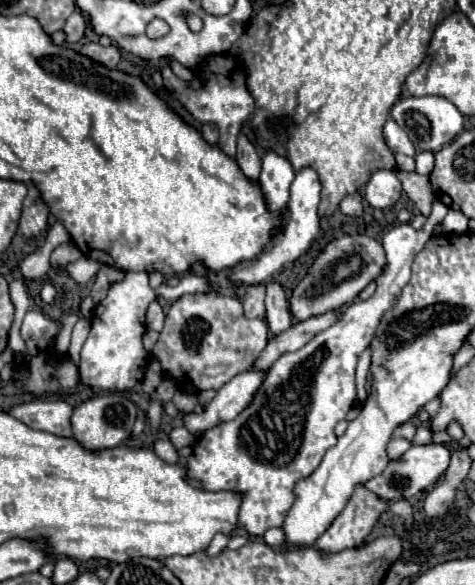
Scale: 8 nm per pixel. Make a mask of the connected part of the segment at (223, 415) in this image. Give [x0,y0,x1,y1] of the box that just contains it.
[184,372,264,434]

